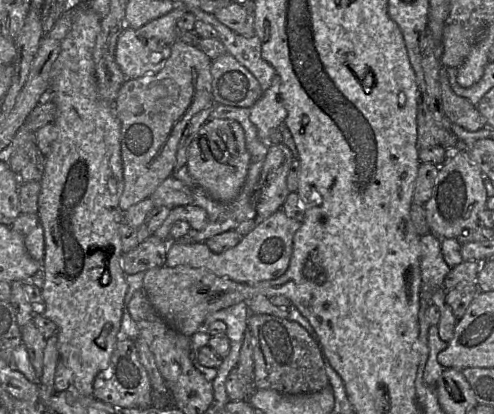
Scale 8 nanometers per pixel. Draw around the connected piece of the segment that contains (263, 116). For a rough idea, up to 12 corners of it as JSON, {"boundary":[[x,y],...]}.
{"boundary":[[275,74],[271,86],[250,108],[259,140],[284,124],[287,111]]}

